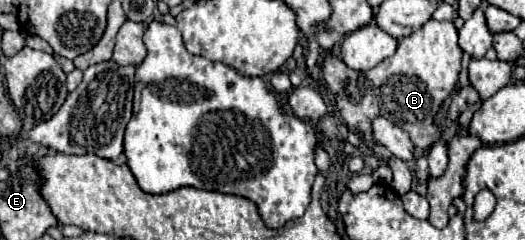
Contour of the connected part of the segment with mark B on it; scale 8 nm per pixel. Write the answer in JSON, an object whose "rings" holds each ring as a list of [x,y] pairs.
{"rings":[[[430,19],[420,31],[404,37],[392,55],[378,67],[368,71],[354,71],[336,55],[328,55],[322,65],[322,75],[328,89],[338,97],[338,109],[348,127],[360,131],[364,141],[380,157],[380,145],[370,135],[370,123],[374,117],[386,117],[400,125],[412,139],[418,151],[428,151],[434,141],[440,139],[442,131],[436,131],[434,117],[442,103],[454,93],[460,75],[462,49],[458,45],[458,31],[452,21]]]}

